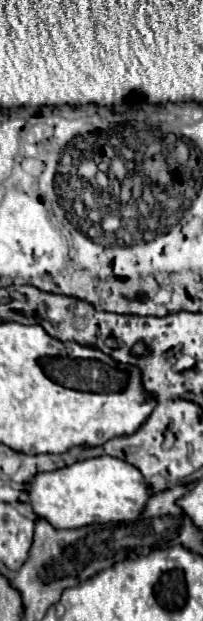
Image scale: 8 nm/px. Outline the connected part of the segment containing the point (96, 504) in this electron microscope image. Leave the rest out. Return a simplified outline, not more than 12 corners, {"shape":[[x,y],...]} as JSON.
{"shape":[[114,456],[28,482],[54,528],[136,520],[152,490]]}

